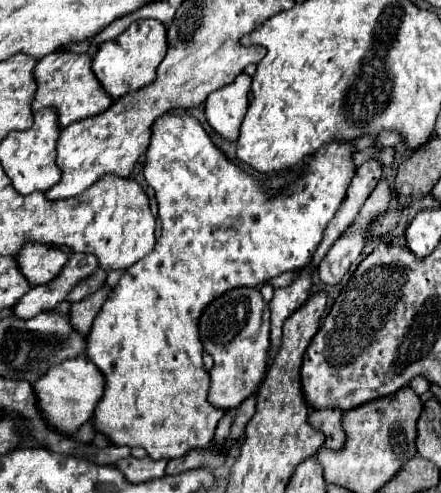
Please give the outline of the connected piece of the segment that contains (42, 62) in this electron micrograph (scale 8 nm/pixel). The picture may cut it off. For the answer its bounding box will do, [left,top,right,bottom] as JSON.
[33,49,113,127]

